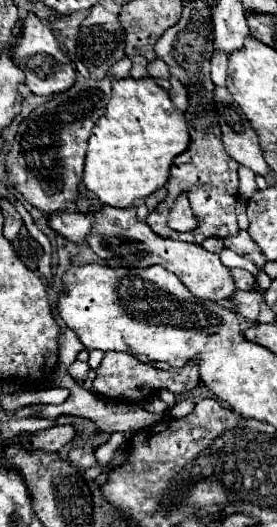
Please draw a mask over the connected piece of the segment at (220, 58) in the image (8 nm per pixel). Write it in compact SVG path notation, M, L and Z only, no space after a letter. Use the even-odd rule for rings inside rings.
M218 48L214 49L211 65L211 79L216 86L226 86L228 55L221 52Z

